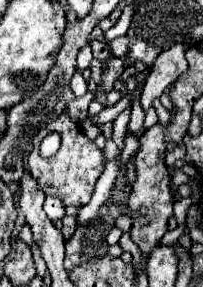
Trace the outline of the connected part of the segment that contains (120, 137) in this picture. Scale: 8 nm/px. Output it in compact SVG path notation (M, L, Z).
M123 110L119 114L119 118L113 122L113 142L119 146L119 150L123 148L123 140L125 140L125 128L127 128L127 122L129 122L129 116L131 116L131 110Z

